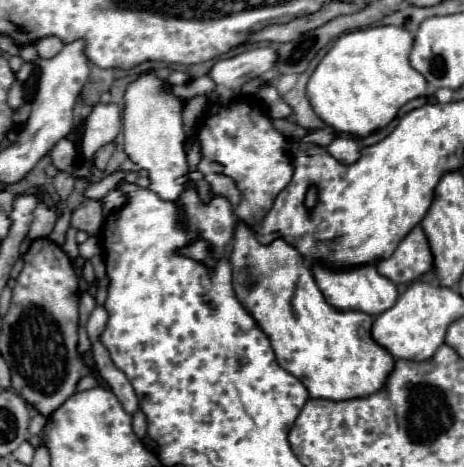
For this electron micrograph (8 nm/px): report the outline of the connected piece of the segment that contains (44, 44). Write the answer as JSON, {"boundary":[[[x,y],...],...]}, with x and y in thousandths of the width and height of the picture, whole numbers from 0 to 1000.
{"boundary":[[[108,79],[108,84],[86,84],[82,92],[78,92],[78,105],[82,105],[82,113],[86,113],[86,122],[91,126],[112,126],[116,118],[125,118],[129,109],[134,109],[134,88],[129,84],[116,84],[116,79]]]}

